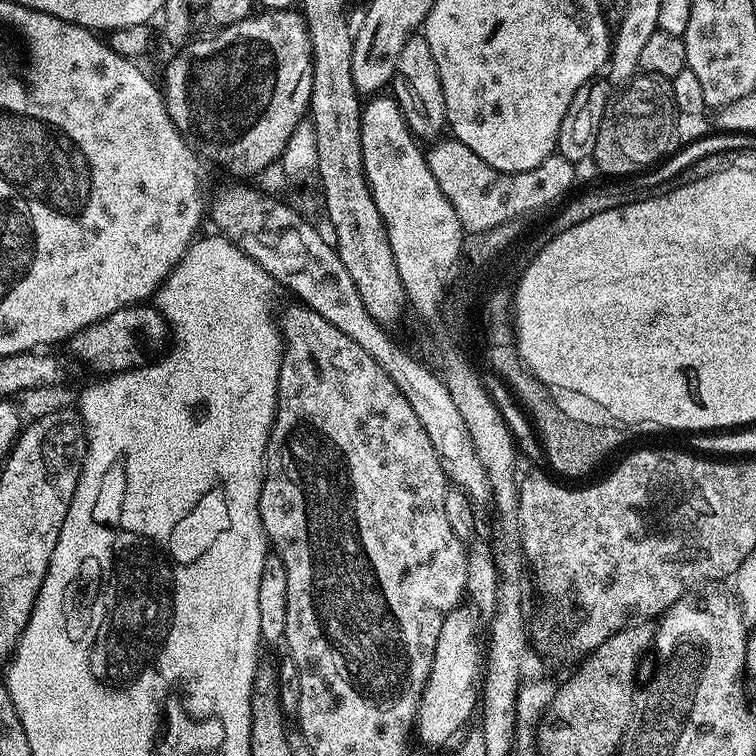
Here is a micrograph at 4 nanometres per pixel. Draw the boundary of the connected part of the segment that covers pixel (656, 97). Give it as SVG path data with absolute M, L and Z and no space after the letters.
M653 72L637 74L609 99L598 126L591 163L608 176L632 176L651 169L669 155L676 136L678 113L672 97L672 82Z

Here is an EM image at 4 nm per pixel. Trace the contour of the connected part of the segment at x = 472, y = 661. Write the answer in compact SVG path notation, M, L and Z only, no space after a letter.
M468 606L454 609L446 622L442 622L438 646L434 646L434 662L430 666L430 674L414 717L414 736L424 744L446 743L456 731L459 733L469 723L467 720L475 706L477 709L478 664L482 662L482 646L476 642L476 624L477 617Z

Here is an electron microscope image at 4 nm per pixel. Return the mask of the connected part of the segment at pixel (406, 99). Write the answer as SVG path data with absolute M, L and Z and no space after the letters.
M413 34L406 42L406 46L402 46L402 54L398 54L396 72L392 75L390 92L402 110L404 121L408 123L413 136L421 141L432 142L441 135L440 131L445 131L448 115L442 94L442 82L438 66L434 62L434 54L430 54L430 46L423 34Z

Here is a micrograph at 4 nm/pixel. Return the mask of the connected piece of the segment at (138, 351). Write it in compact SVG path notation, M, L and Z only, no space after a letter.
M144 302L133 304L131 308L118 310L96 324L83 328L70 341L73 354L103 374L128 372L132 368L142 368L145 364L153 363L169 347L170 329L159 307L148 306Z

